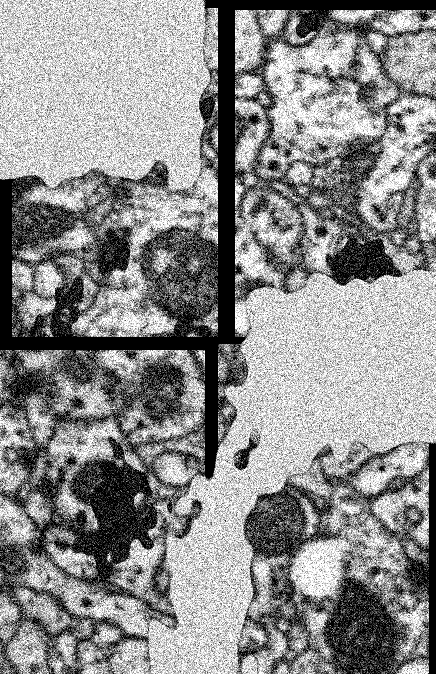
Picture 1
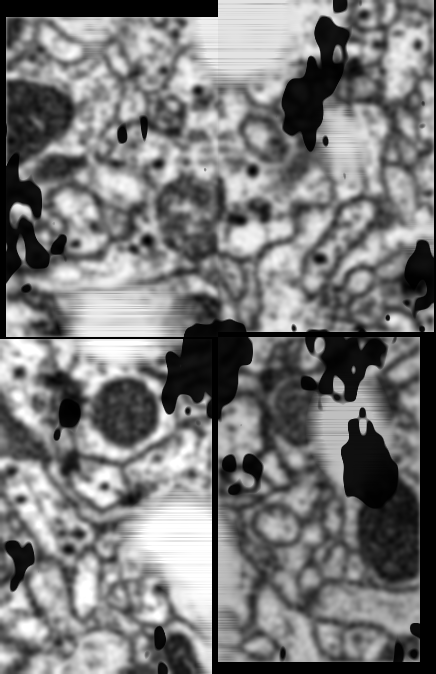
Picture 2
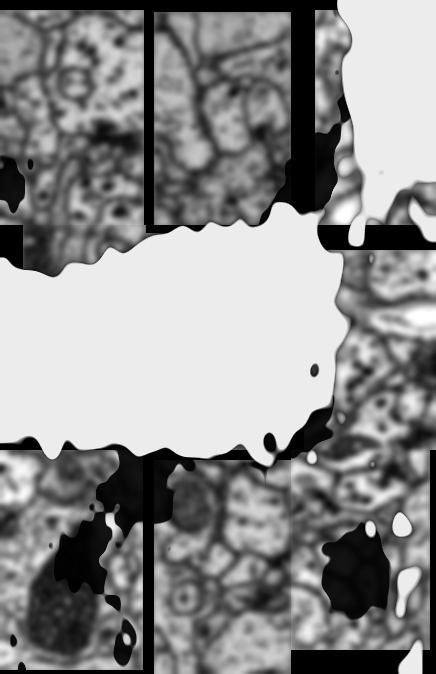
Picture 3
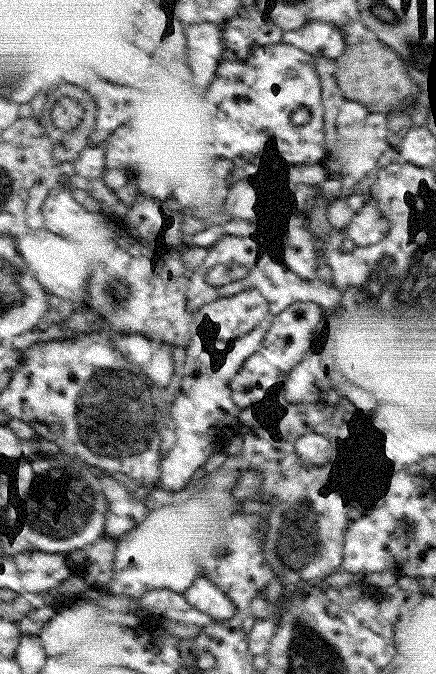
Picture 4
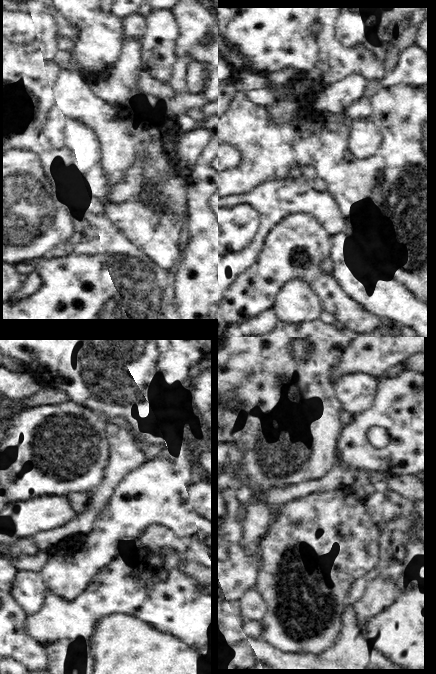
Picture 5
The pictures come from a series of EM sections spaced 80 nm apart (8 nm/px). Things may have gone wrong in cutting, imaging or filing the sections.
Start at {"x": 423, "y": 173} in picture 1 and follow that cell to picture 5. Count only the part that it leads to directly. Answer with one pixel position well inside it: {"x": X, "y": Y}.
{"x": 364, "y": 137}

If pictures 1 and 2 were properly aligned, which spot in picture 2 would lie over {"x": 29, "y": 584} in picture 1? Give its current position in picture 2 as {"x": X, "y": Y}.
{"x": 56, "y": 510}

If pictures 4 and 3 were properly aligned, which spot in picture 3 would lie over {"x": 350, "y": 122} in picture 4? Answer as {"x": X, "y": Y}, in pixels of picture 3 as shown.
{"x": 27, "y": 93}

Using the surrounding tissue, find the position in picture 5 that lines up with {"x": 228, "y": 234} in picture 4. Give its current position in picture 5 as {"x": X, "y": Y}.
{"x": 223, "y": 146}

